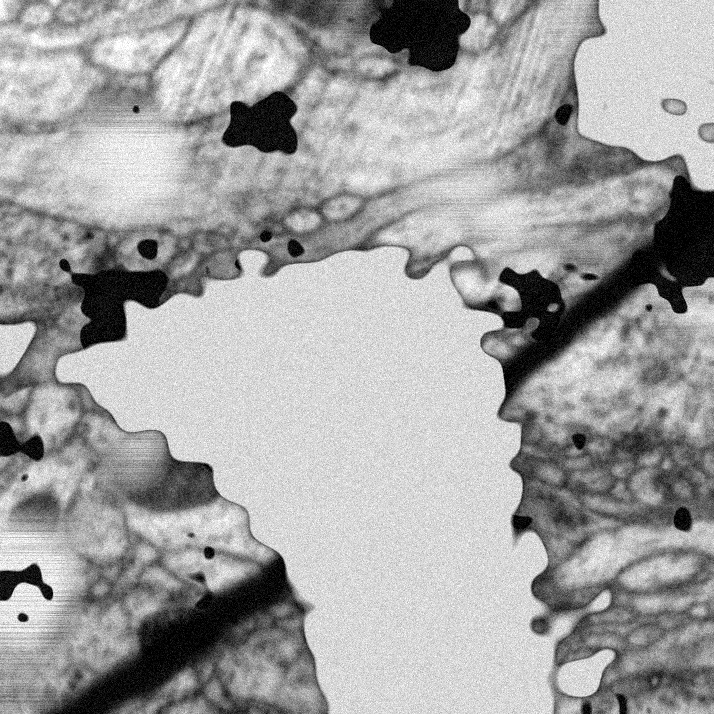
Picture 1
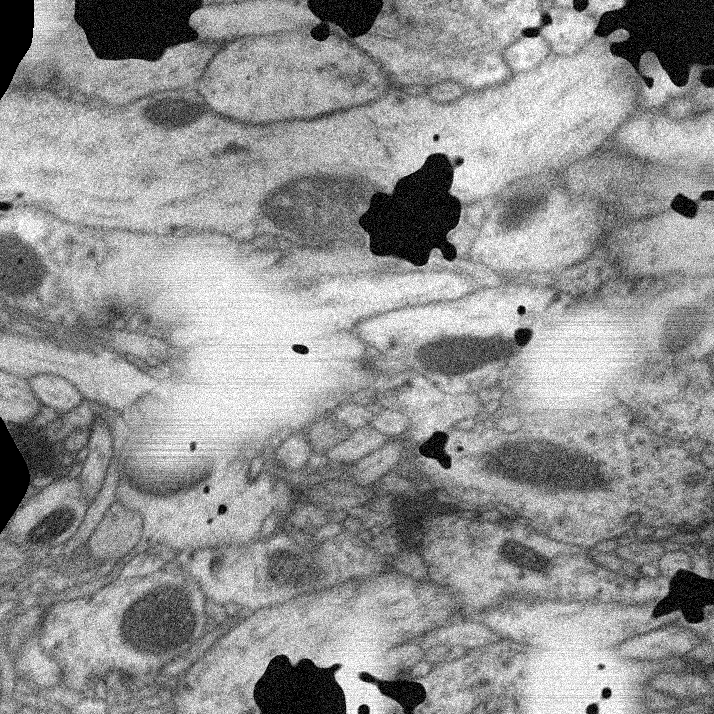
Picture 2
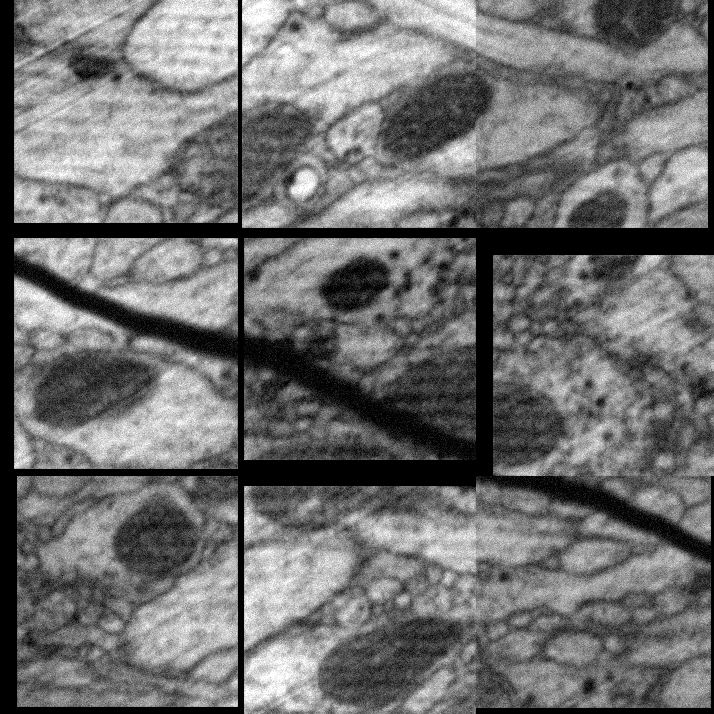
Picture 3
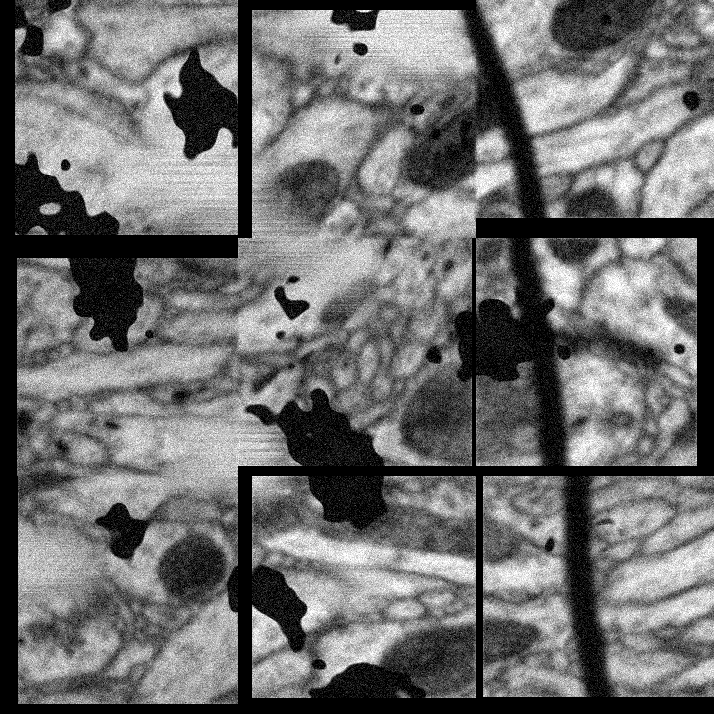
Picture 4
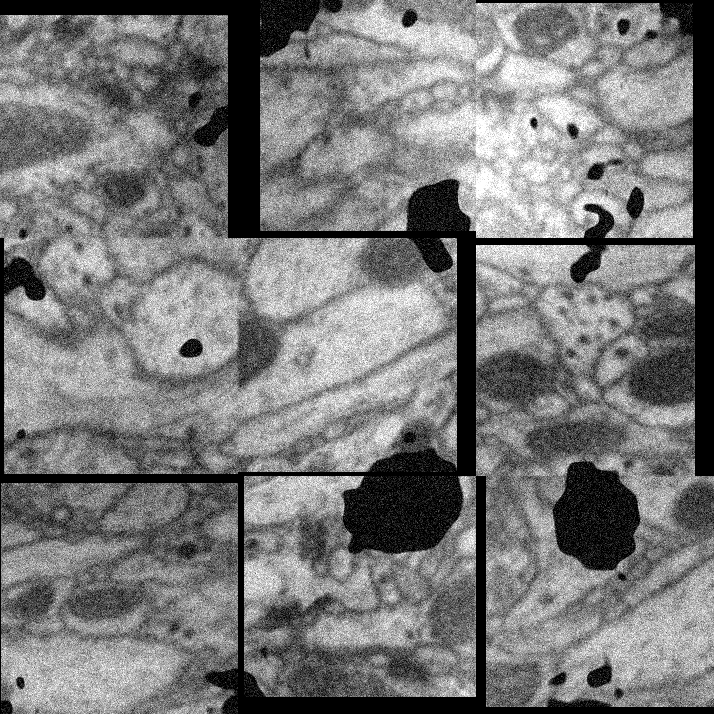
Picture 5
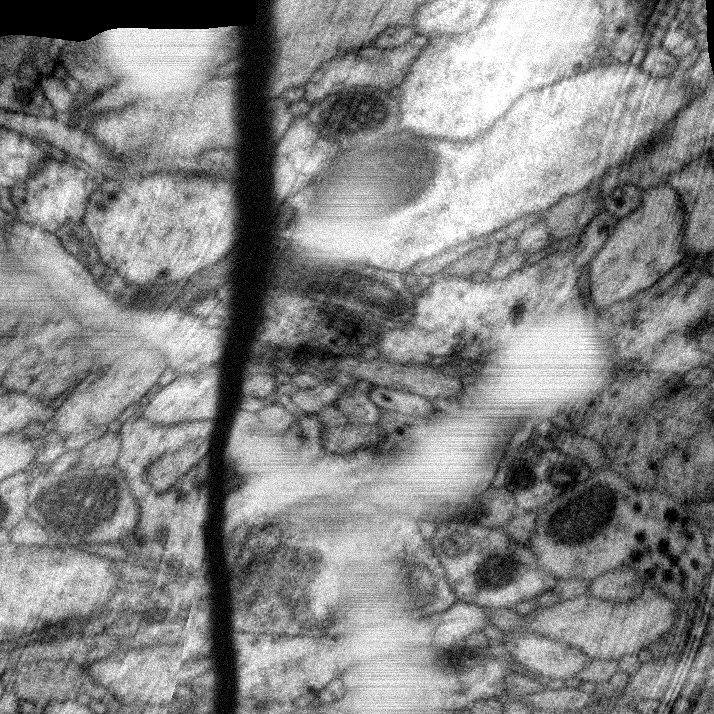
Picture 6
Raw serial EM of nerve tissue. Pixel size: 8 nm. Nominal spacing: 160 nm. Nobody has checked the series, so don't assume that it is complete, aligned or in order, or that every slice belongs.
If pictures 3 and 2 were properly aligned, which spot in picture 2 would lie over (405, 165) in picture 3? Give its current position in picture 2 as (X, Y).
(490, 255)

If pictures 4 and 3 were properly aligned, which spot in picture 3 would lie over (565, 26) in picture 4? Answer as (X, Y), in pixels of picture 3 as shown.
(600, 22)

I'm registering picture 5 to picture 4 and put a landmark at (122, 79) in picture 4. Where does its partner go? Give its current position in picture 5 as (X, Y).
(117, 292)

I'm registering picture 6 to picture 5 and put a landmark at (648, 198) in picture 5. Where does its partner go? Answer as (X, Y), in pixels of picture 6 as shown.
(663, 700)

